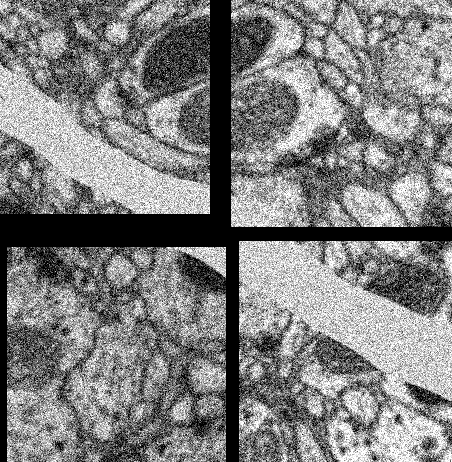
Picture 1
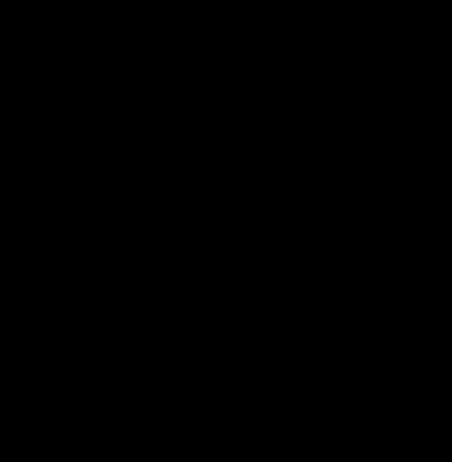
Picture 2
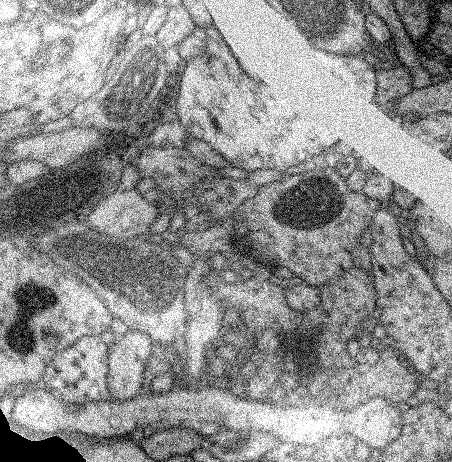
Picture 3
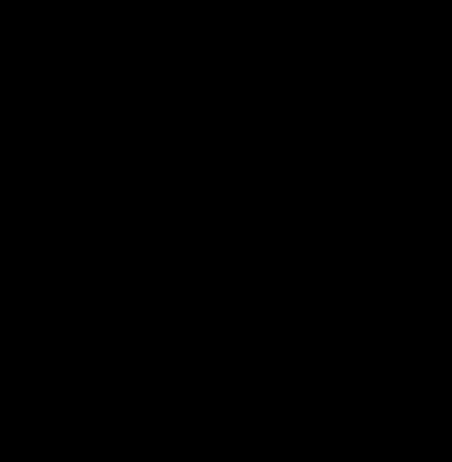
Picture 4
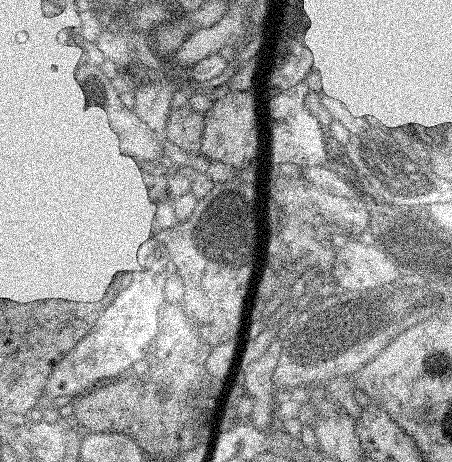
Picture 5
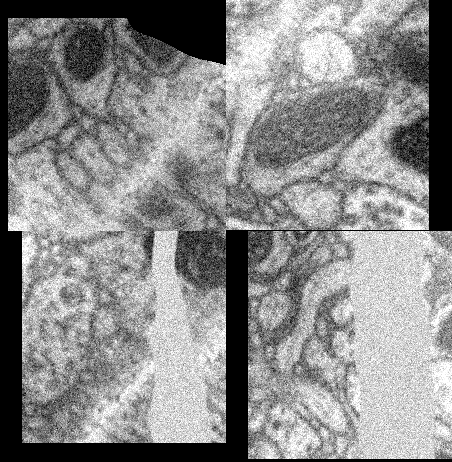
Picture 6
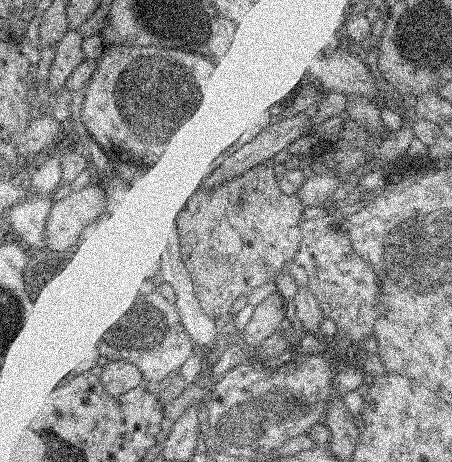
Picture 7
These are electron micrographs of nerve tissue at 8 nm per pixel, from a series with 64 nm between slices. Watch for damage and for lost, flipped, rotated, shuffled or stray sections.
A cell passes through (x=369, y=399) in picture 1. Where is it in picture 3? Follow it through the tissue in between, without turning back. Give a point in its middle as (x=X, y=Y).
(x=125, y=366)

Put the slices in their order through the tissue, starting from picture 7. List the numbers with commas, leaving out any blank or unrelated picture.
7, 1, 6, 3, 5

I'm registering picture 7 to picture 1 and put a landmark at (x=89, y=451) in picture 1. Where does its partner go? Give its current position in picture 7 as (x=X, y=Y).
(x=381, y=360)

